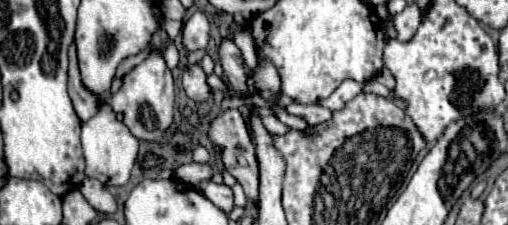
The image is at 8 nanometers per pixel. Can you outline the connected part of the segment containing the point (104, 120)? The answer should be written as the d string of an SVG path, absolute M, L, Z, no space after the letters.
M104 103L100 111L82 125L82 151L86 159L86 171L92 179L98 179L104 185L126 185L138 157L138 139L122 121L118 121L112 107Z

